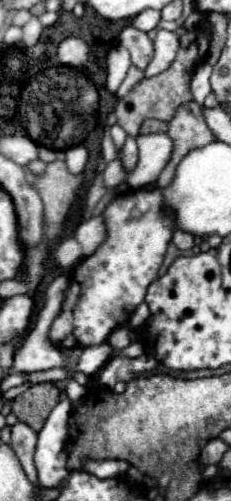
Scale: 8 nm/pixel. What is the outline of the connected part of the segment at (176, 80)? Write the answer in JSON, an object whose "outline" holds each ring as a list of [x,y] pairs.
{"outline":[[[178,27],[176,29],[176,35],[180,37],[180,51],[174,59],[174,63],[160,75],[156,77],[144,77],[142,81],[138,81],[132,91],[128,95],[124,95],[122,99],[118,99],[116,103],[116,123],[132,137],[138,137],[140,135],[140,125],[144,119],[148,117],[154,117],[154,119],[162,119],[162,121],[170,121],[170,117],[176,113],[178,105],[186,103],[192,99],[190,95],[190,77],[194,73],[194,69],[202,63],[202,55],[200,53],[206,53],[208,49],[208,37],[206,35],[200,35],[202,31],[200,29],[186,29],[186,27]]]}

